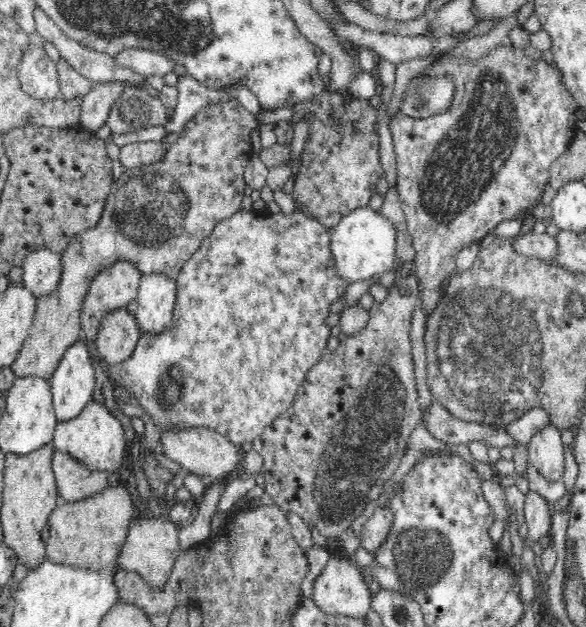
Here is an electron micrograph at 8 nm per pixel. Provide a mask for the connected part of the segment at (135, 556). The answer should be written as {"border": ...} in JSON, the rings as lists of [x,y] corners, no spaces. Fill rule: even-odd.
{"border":[[[135,516],[135,521],[129,524],[125,543],[122,545],[116,559],[116,569],[137,572],[145,582],[150,585],[165,585],[173,566],[181,553],[179,544],[180,526],[168,519],[160,520],[159,517],[140,518]]]}

